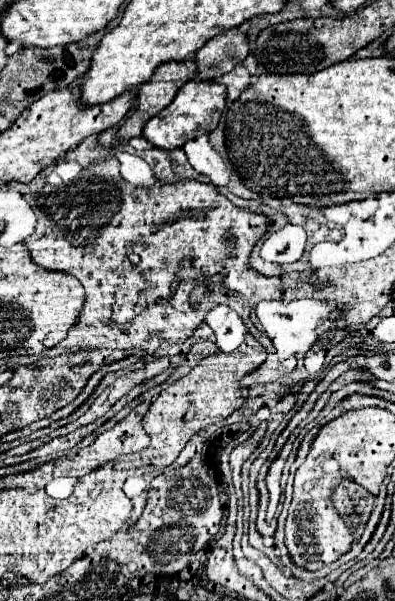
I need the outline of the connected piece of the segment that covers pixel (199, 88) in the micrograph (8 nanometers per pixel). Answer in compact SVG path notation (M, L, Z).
M188 81L176 93L174 101L146 123L144 137L158 149L166 151L178 149L186 141L214 131L218 127L224 107L226 107L226 85L214 81Z

